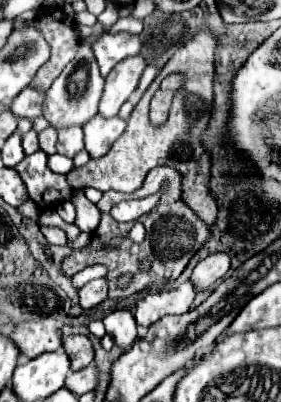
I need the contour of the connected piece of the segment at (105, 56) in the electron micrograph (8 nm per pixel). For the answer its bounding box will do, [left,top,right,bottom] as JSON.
[94,32,142,76]

